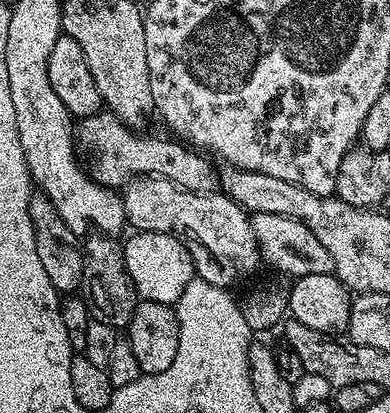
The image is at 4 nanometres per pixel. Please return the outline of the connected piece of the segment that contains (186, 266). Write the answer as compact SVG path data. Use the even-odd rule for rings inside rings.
M134 232L133 237L124 244L125 261L138 296L144 301L176 304L180 302L183 291L195 279L197 265L192 253L180 238L172 233Z

